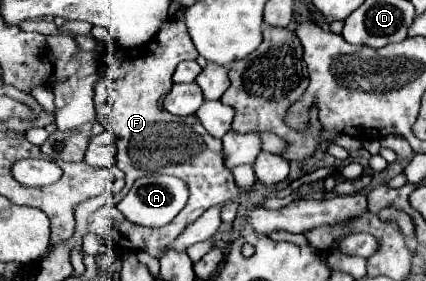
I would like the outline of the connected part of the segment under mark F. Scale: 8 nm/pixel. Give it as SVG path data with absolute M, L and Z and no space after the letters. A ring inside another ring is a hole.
M169 20L159 34L145 46L119 48L103 56L101 78L95 90L95 110L99 122L115 136L117 142L117 166L125 172L125 188L115 194L103 208L93 212L89 230L107 244L121 250L143 250L151 256L161 256L163 250L207 208L227 202L239 196L233 174L225 168L221 140L213 138L195 116L173 116L163 108L163 98L173 86L173 72L179 62L197 58L197 50L189 38L185 20ZM145 174L171 174L181 178L189 188L189 202L177 214L173 222L163 228L141 228L131 224L119 210L117 204L129 192L133 182Z

